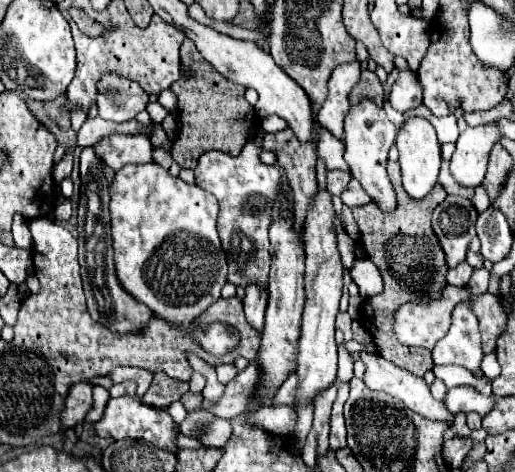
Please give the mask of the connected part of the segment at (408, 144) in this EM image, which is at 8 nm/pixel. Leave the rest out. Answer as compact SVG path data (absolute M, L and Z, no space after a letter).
M407 118L397 134L397 148L399 148L399 164L403 174L403 188L411 198L417 200L425 198L437 184L439 166L441 166L441 144L437 142L435 128L425 118Z

